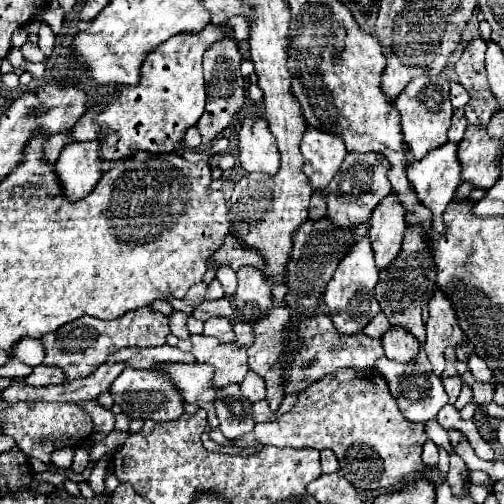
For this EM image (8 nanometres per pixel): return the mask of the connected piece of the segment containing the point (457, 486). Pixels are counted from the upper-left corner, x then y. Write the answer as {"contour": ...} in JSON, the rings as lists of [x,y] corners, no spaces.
{"contour":[[[451,454],[451,466],[447,472],[447,482],[451,484],[451,488],[457,496],[467,492],[467,476],[469,476],[469,470],[467,470],[465,462],[457,454]]]}

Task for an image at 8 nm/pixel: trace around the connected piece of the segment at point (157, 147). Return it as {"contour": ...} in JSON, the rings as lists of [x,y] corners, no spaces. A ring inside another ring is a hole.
{"contour":[[[215,24],[205,26],[201,34],[177,34],[177,38],[169,38],[169,42],[163,42],[157,46],[155,52],[149,52],[145,62],[141,64],[141,78],[135,86],[117,86],[117,92],[113,98],[107,100],[105,108],[96,114],[96,108],[88,108],[77,124],[69,130],[71,142],[83,142],[83,140],[97,140],[99,142],[99,158],[101,160],[123,160],[129,158],[131,152],[151,152],[151,154],[167,154],[173,152],[187,132],[187,128],[195,126],[197,120],[203,114],[205,108],[205,82],[201,72],[201,58],[203,52],[213,44],[219,42],[223,36],[227,36],[227,30]]]}

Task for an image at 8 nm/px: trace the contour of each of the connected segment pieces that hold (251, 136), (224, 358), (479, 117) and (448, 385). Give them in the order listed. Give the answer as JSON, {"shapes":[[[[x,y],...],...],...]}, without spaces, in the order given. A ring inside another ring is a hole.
{"shapes":[[[[249,114],[239,130],[239,164],[245,172],[275,174],[279,170],[277,140],[265,116]]],[[[191,336],[193,356],[197,362],[211,364],[215,368],[217,388],[227,384],[241,384],[249,364],[247,364],[247,346],[237,346],[235,342],[221,342],[211,336]]],[[[473,40],[455,66],[459,84],[469,92],[469,102],[465,106],[469,124],[487,124],[499,106],[487,82],[485,48],[487,44],[483,40]]],[[[453,376],[453,378],[445,378],[445,380],[443,380],[443,386],[445,386],[445,392],[449,394],[449,402],[455,404],[455,400],[457,400],[461,388],[463,388],[461,378],[457,378],[457,376]]]]}

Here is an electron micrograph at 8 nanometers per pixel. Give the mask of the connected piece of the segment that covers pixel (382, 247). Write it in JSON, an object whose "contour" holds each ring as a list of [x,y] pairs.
{"contour":[[[389,194],[389,198],[381,200],[381,206],[373,210],[369,238],[375,252],[375,262],[379,270],[385,270],[401,252],[401,242],[405,236],[405,220],[403,210],[397,198]]]}

